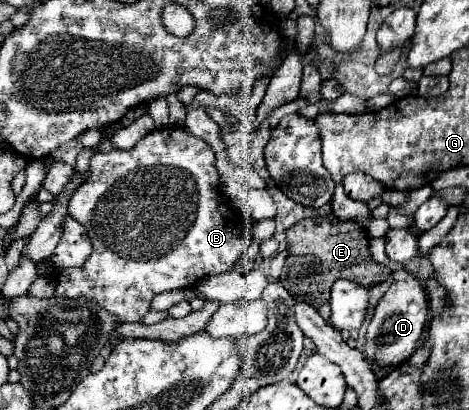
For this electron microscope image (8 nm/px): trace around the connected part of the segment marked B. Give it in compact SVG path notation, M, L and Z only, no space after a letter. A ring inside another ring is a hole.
M164 127L164 129L156 129L150 135L142 137L132 149L128 151L110 151L110 153L96 153L90 159L90 177L88 181L72 195L70 205L68 205L68 213L70 217L74 217L80 225L86 227L88 237L92 239L92 253L86 259L86 263L82 267L76 269L56 269L56 297L90 297L96 299L106 311L110 311L112 315L116 315L120 321L142 321L142 317L150 311L150 303L156 295L164 293L164 291L172 291L172 289L190 289L194 287L196 281L200 281L202 277L214 275L214 273L224 273L230 267L234 267L236 259L242 253L242 245L238 245L238 241L244 235L244 227L240 223L240 219L236 217L236 213L232 213L232 209L228 207L228 203L224 201L222 193L220 193L220 175L216 171L214 165L214 153L210 149L208 143L204 143L202 139L194 137L188 129L178 129L178 127Z

